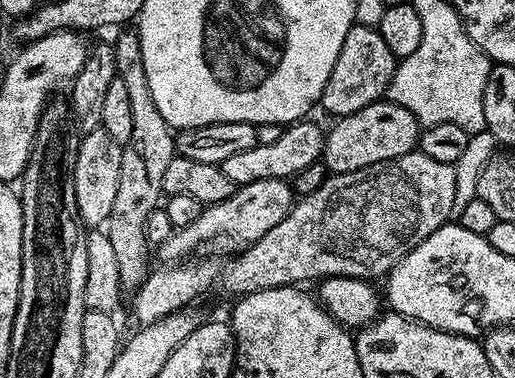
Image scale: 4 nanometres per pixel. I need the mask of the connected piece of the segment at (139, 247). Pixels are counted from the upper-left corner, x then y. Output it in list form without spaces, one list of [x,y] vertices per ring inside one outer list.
[[[129,28],[118,36],[112,43],[118,75],[127,87],[131,99],[131,140],[123,147],[121,155],[123,164],[119,168],[119,192],[115,192],[115,205],[111,208],[111,216],[107,223],[107,233],[111,245],[115,247],[115,257],[119,264],[119,280],[121,289],[125,292],[136,292],[144,284],[145,279],[151,273],[149,266],[149,254],[151,258],[151,245],[147,238],[147,222],[153,210],[158,209],[163,198],[163,172],[167,172],[167,164],[175,157],[175,134],[163,120],[159,107],[155,105],[155,99],[151,97],[151,84],[147,84],[147,72],[143,68],[143,48],[139,48],[139,36],[136,29]]]

